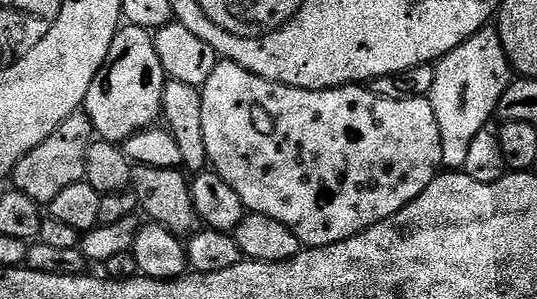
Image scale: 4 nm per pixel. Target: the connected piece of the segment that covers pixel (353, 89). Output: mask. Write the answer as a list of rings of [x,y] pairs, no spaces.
[[[219,60],[213,68],[212,75],[201,87],[203,103],[201,104],[201,128],[205,128],[205,148],[207,149],[208,163],[213,167],[214,173],[221,175],[225,184],[241,196],[244,207],[252,214],[269,216],[297,236],[300,247],[328,246],[337,244],[346,238],[357,236],[373,224],[383,222],[389,216],[401,212],[440,173],[443,166],[441,156],[441,128],[437,124],[437,116],[433,112],[433,104],[430,97],[414,98],[413,100],[385,100],[377,96],[370,88],[363,84],[338,86],[332,90],[302,90],[286,86],[280,82],[270,82],[245,68],[241,68],[236,62]]]

